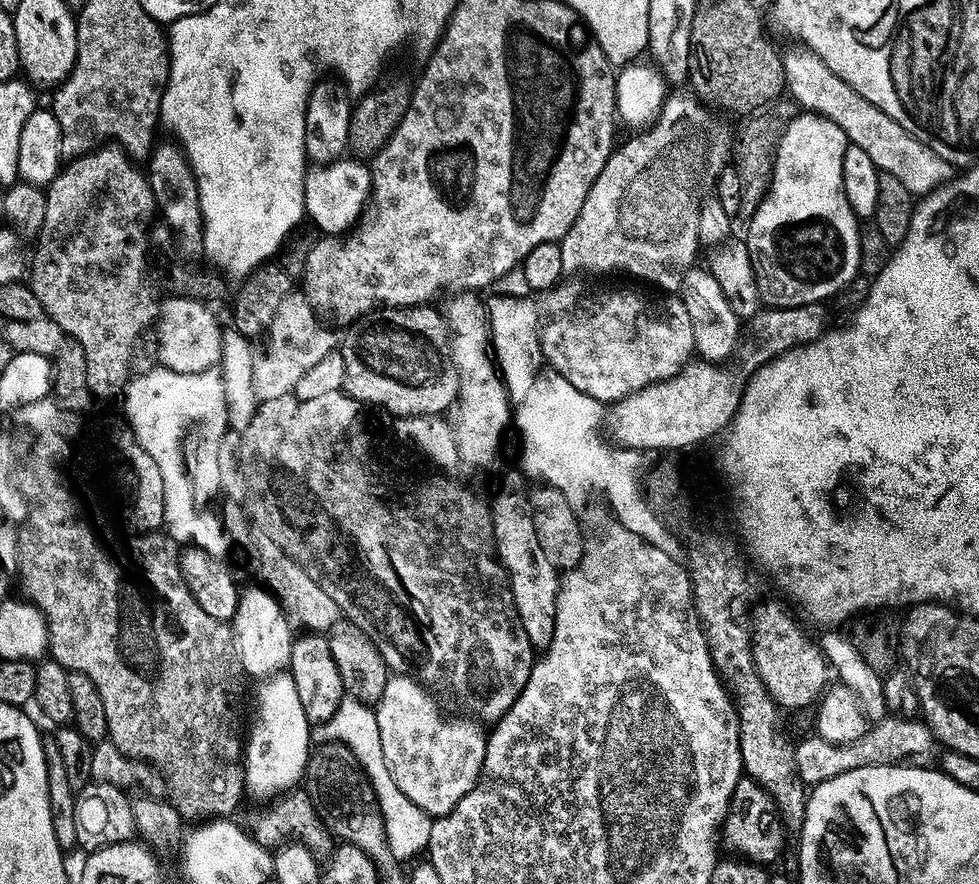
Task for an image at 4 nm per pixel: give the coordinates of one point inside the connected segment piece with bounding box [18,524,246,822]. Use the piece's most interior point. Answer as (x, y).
(170, 679)

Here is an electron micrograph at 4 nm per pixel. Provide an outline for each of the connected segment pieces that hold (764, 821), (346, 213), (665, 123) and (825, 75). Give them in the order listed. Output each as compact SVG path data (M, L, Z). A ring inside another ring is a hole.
M741 778L736 787L732 804L722 823L722 844L729 848L729 853L753 864L773 866L784 856L784 847L790 843L790 837L780 815L776 813L776 803L752 780Z
M341 158L333 164L316 166L304 178L304 211L307 219L321 233L330 236L344 236L360 223L373 199L372 172L355 159Z
M678 90L674 92L674 96L669 95L665 99L664 111L661 112L659 120L643 134L637 135L640 136L637 140L632 140L629 144L621 143L613 151L610 162L606 162L606 170L602 170L598 182L594 182L594 190L590 190L590 194L586 198L586 206L582 206L582 214L578 214L578 222L574 222L574 226L565 234L560 244L562 266L565 273L593 272L596 276L612 276L615 272L621 272L624 276L633 276L634 279L641 280L644 284L653 284L654 287L661 288L664 291L661 293L664 294L676 294L683 289L684 276L697 263L696 255L702 250L699 236L701 191L705 185L717 186L717 181L720 180L723 172L730 167L734 160L734 128L732 132L731 126L723 124L719 120L721 117L709 105L701 102L695 95L689 94L687 96L684 92L686 91Z
M792 46L792 49L788 52L786 50L782 57L784 73L787 76L786 88L789 95L793 96L791 99L803 111L820 115L838 125L847 134L849 143L866 151L881 173L898 178L914 197L923 198L955 177L956 169L952 164L934 154L924 143L918 142L884 111L866 102L812 51Z

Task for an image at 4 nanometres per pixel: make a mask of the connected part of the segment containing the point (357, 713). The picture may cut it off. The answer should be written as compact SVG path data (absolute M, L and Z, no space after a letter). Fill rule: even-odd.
M345 698L332 721L327 724L326 730L312 732L312 742L315 747L331 744L347 747L357 765L362 766L367 774L365 777L372 794L376 797L380 812L383 814L384 832L387 834L387 842L395 861L404 862L400 860L410 860L418 855L422 856L427 851L435 819L416 806L395 785L382 751L382 736L378 730L378 718L369 705L360 700Z

